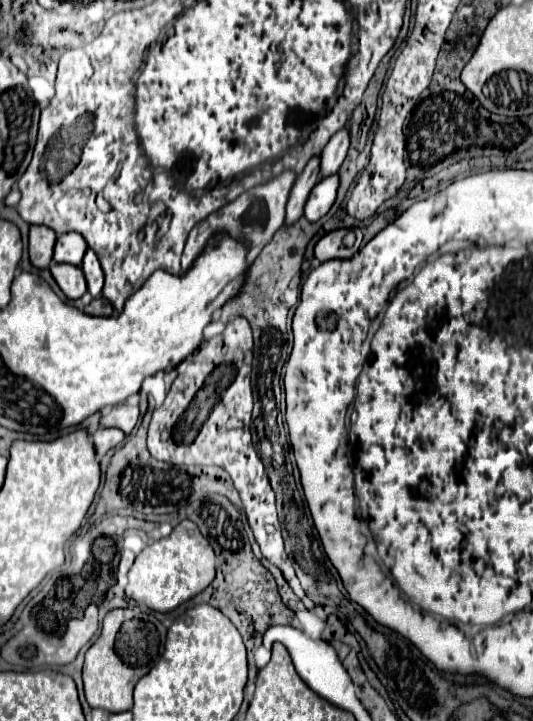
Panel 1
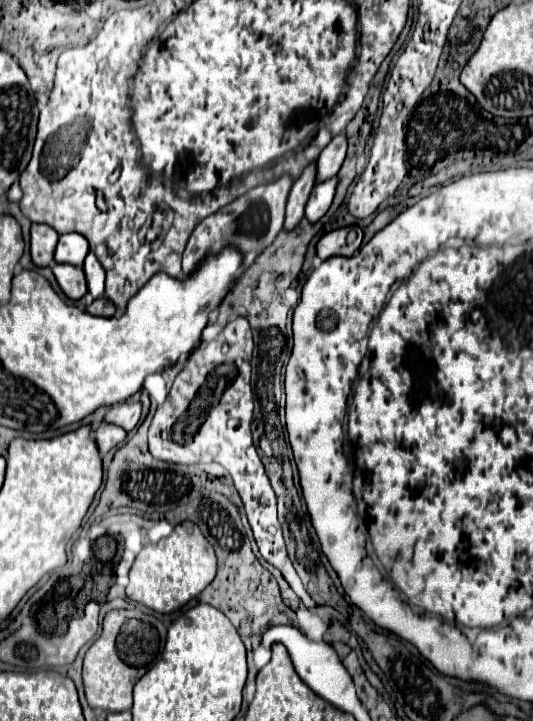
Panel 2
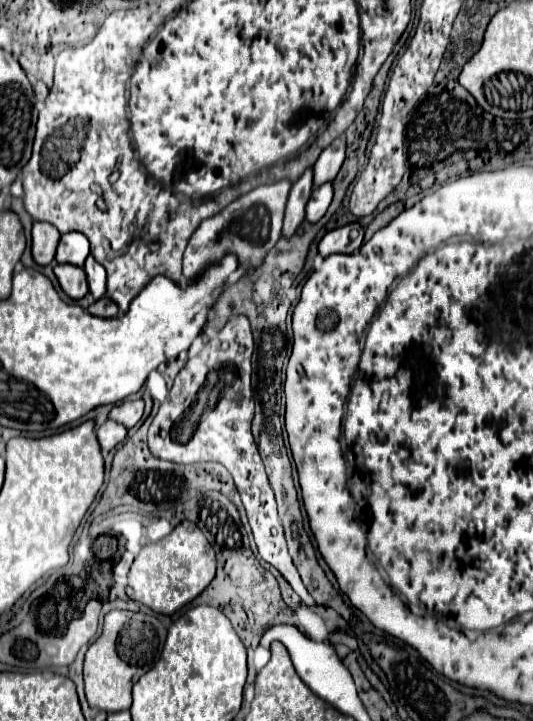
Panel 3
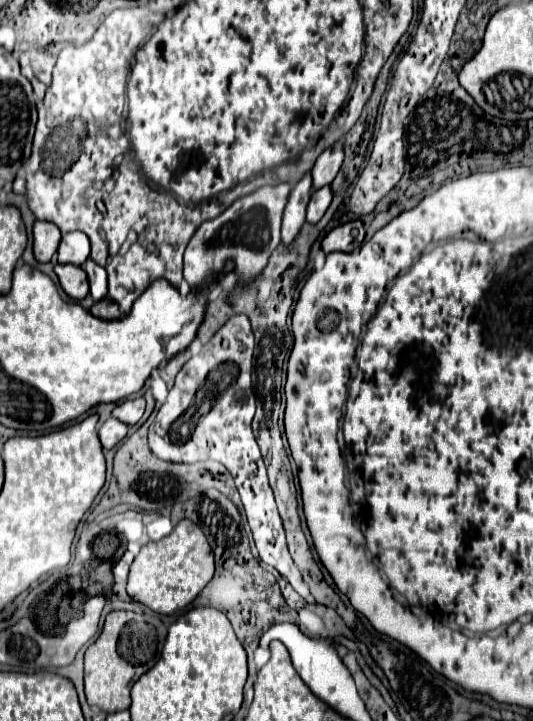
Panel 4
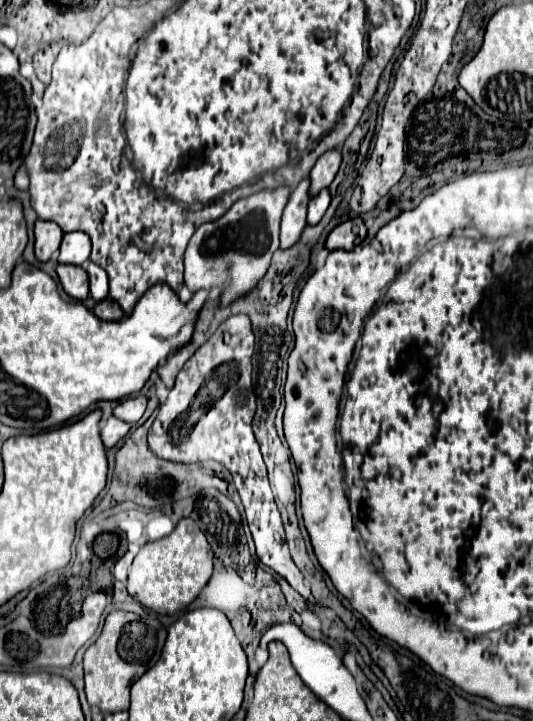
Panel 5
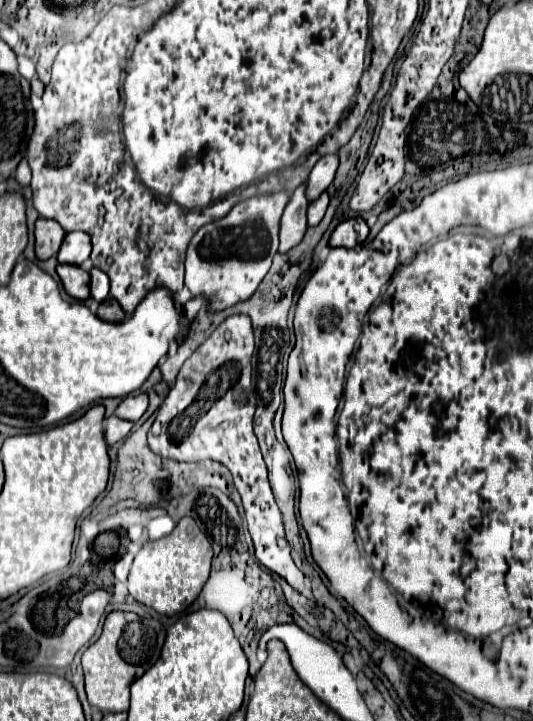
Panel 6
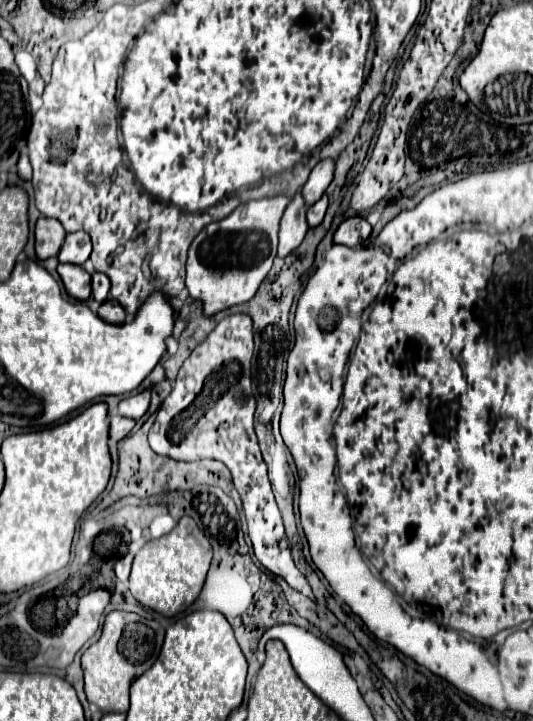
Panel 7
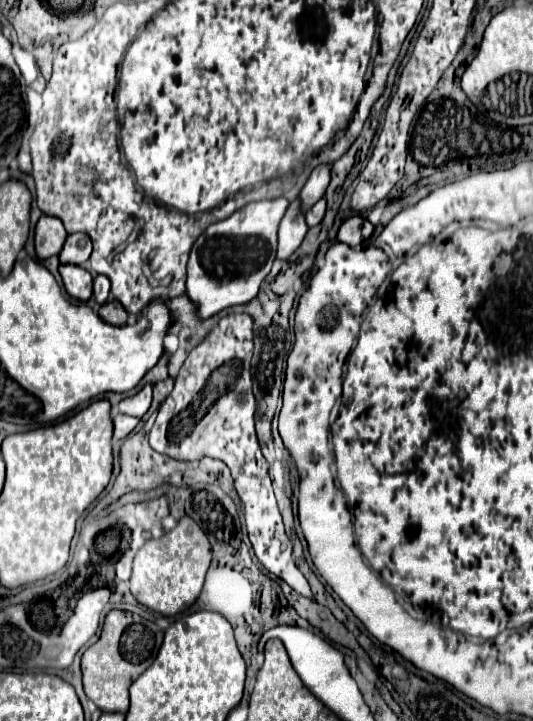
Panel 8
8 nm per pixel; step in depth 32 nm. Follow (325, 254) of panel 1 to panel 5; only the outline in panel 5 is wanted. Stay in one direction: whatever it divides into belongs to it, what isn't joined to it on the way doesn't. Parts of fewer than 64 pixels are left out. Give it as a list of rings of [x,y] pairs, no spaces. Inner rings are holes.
[[[344,222],[336,226],[326,238],[326,250],[352,250],[356,246],[356,234],[352,232],[354,222]]]

